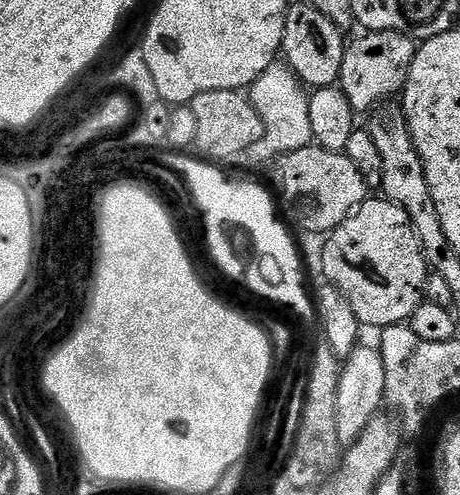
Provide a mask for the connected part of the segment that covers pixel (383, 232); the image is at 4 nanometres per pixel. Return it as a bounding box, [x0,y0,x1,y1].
[321,197,430,329]

